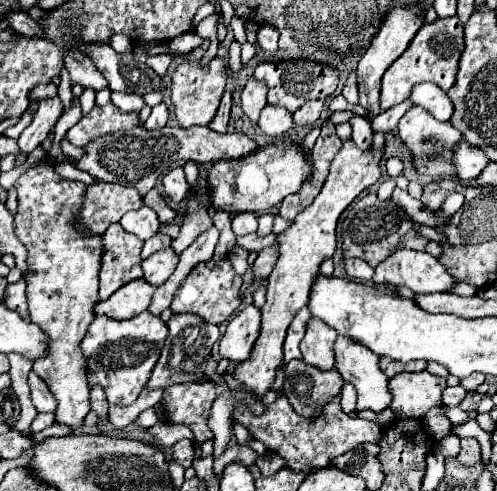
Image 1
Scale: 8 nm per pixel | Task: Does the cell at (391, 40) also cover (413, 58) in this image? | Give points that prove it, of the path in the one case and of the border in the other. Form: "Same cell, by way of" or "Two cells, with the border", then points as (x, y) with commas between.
Two cells, with the border (382, 111), (380, 107), (380, 93), (385, 72), (399, 56), (405, 53), (417, 32), (426, 24)

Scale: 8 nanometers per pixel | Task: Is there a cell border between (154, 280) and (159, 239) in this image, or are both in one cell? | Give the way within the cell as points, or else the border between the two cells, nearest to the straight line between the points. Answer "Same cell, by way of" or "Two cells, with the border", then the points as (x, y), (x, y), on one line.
Two cells, with the border (142, 259), (147, 259), (149, 258), (149, 256), (151, 256), (151, 254), (159, 252), (159, 250), (171, 247)

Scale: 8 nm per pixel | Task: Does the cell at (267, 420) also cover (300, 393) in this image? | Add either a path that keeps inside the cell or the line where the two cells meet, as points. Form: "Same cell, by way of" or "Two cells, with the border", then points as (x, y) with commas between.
Two cells, with the border (279, 392), (287, 397), (293, 410), (299, 416), (310, 419), (317, 419), (323, 414), (324, 407), (329, 402), (332, 402), (334, 399), (340, 399)

